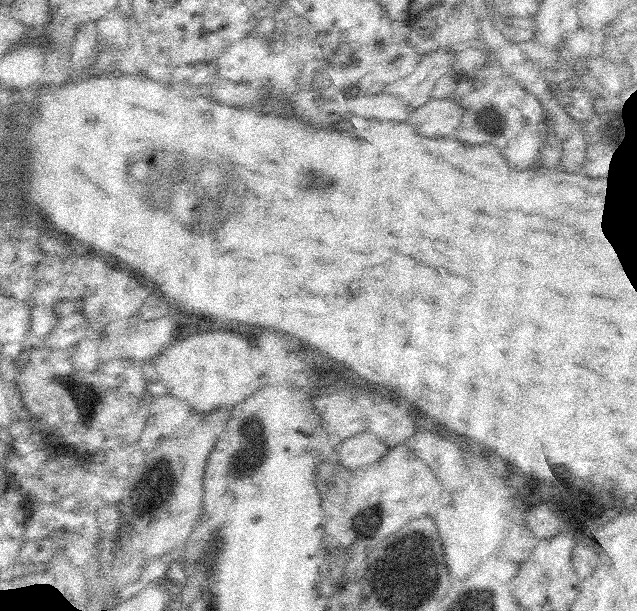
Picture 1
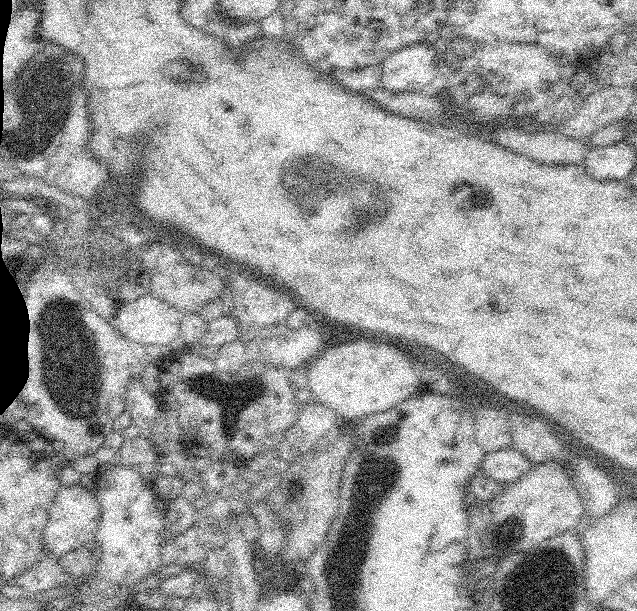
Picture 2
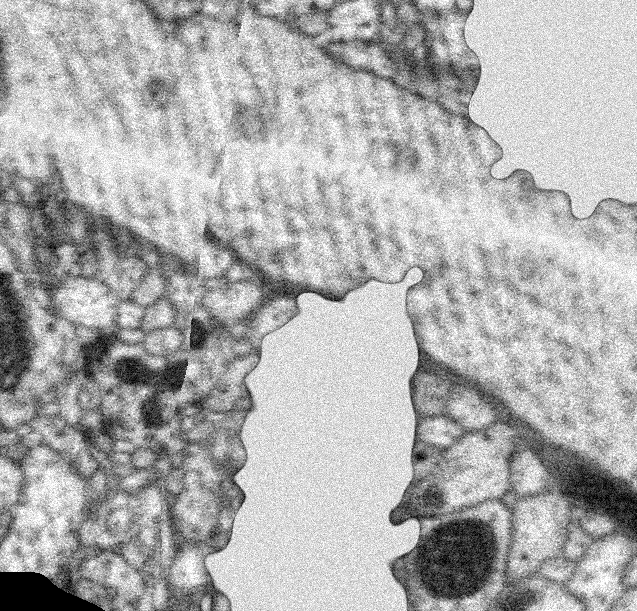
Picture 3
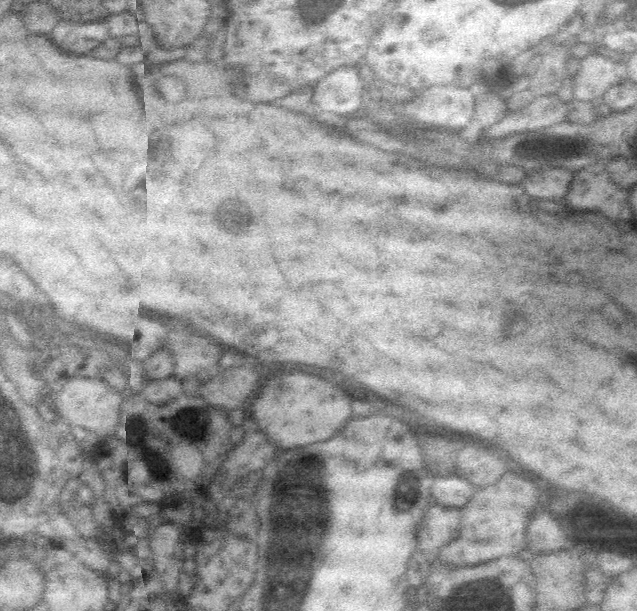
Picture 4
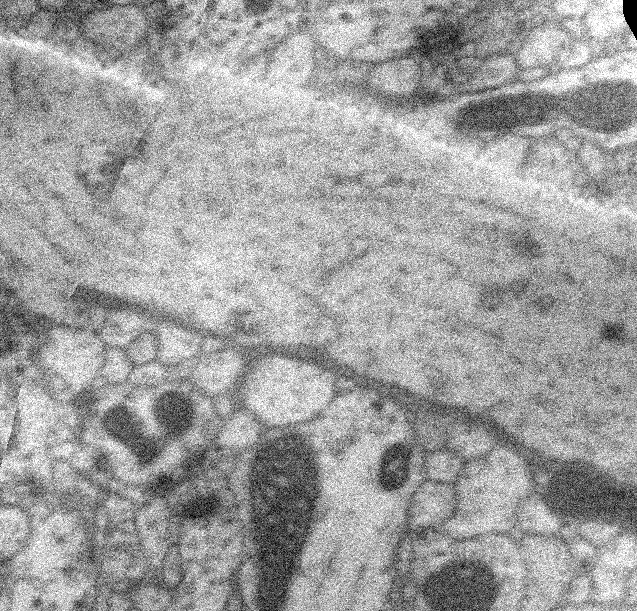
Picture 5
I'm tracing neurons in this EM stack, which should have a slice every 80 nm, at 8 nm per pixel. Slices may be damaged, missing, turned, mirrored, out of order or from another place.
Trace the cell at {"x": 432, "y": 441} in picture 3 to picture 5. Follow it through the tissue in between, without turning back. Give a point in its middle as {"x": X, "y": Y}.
{"x": 442, "y": 466}

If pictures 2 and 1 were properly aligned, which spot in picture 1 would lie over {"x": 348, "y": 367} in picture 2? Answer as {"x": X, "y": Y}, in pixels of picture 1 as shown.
{"x": 204, "y": 361}

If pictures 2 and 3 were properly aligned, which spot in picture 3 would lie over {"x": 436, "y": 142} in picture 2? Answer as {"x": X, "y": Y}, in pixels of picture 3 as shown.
{"x": 369, "y": 96}

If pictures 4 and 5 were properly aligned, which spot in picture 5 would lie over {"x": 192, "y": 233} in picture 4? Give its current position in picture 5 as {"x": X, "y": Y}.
{"x": 168, "y": 215}

